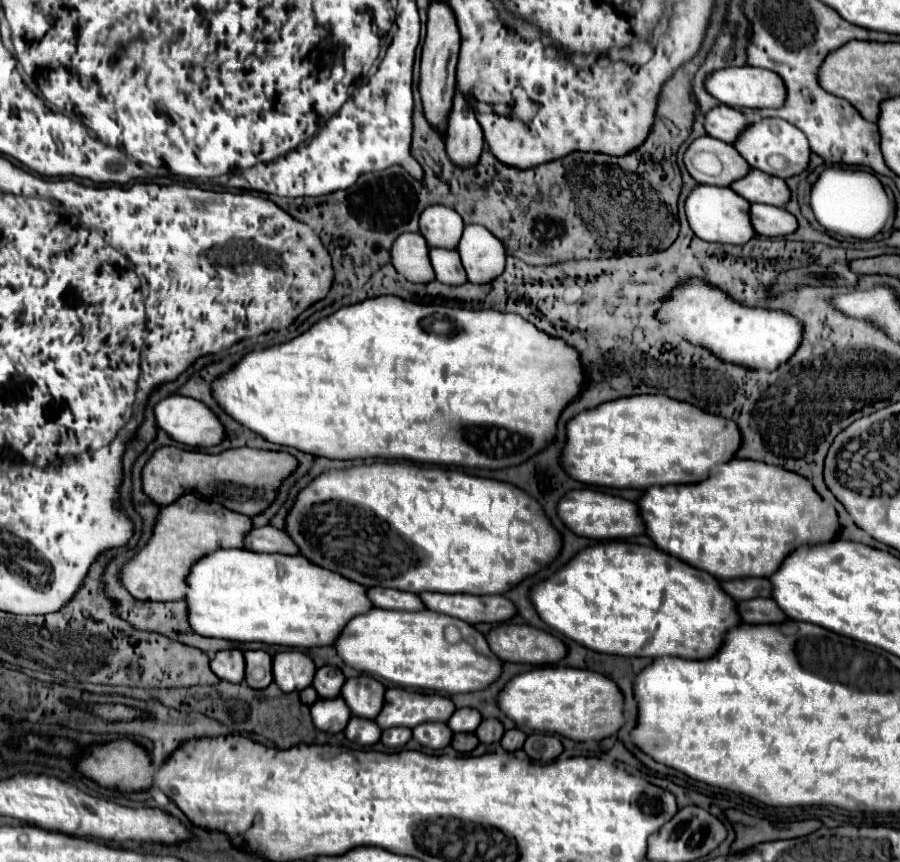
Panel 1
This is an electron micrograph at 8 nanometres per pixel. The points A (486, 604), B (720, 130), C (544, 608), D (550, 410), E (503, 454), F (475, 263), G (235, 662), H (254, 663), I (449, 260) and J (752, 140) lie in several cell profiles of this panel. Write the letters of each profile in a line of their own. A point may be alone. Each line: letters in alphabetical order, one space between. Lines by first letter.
A
B
C
D E
F
G
H
I
J

